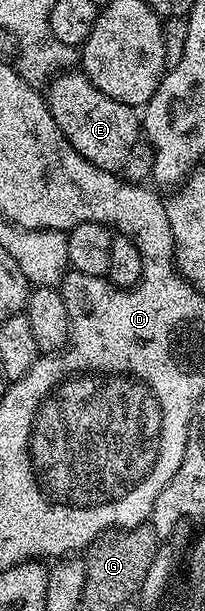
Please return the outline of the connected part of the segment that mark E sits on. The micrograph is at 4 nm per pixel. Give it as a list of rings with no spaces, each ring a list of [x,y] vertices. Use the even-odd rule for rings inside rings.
[[[80,69],[61,71],[47,87],[48,108],[66,141],[70,141],[86,161],[98,165],[98,169],[123,172],[131,149],[142,139],[142,123],[137,112],[122,101],[114,101],[114,97],[106,97]]]

